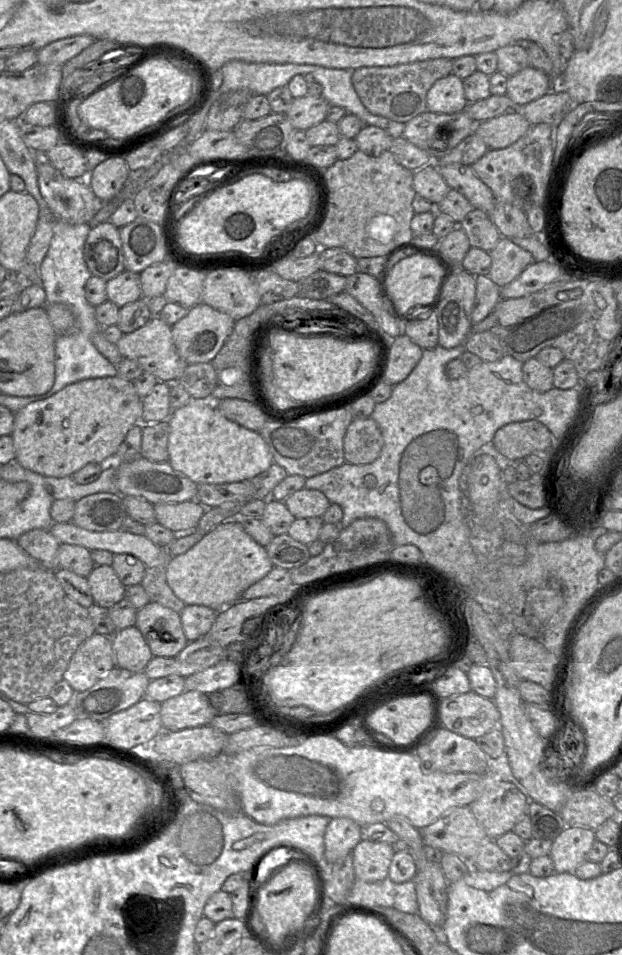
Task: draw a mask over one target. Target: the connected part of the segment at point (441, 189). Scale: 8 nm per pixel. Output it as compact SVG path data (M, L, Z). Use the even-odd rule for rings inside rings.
M434 163L414 172L414 189L434 206L439 205L450 190Z

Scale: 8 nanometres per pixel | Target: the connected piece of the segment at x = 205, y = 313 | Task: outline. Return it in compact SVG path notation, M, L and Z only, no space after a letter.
M198 302L188 308L187 314L171 326L173 344L187 364L210 362L232 332L234 321L227 313Z

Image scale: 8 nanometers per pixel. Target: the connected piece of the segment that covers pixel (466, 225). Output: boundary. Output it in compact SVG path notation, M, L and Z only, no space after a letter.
M473 209L461 223L456 224L465 231L471 247L479 248L486 252L491 252L502 237L490 216L479 209Z

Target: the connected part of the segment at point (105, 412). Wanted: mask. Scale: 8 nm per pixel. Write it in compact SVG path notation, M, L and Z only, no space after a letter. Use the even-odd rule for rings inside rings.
M115 375L111 377L89 378L80 380L78 382L68 384L48 398L29 403L14 413L14 423L11 437L14 444L15 461L28 470L50 477L71 476L74 472L78 471L88 463L108 464L114 462L116 451L119 445L125 439L129 429L132 426L140 423L142 413L142 399L143 398L138 395L133 381L123 379L120 376Z

